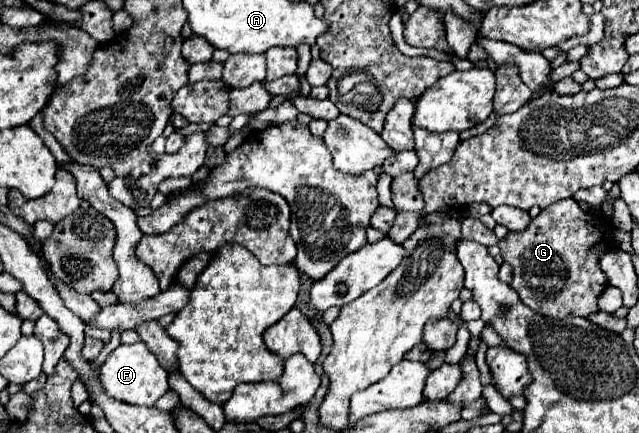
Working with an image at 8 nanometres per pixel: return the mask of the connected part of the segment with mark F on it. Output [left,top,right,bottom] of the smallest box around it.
[100,341,170,407]

